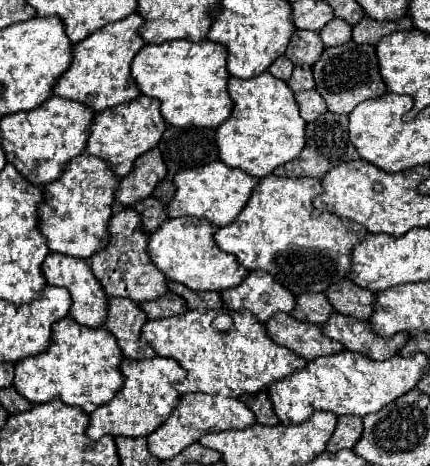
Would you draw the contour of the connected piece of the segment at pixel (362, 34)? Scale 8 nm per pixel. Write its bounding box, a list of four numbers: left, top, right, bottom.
[352,17,414,45]

